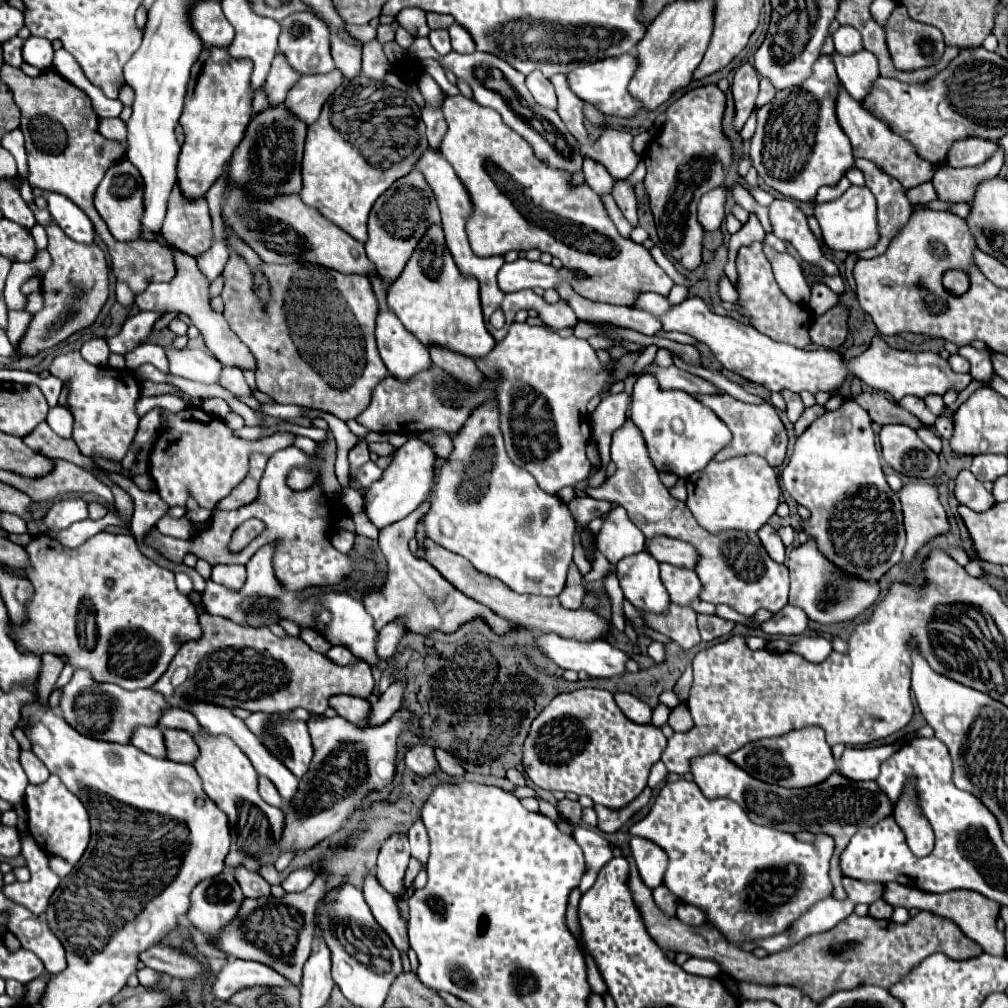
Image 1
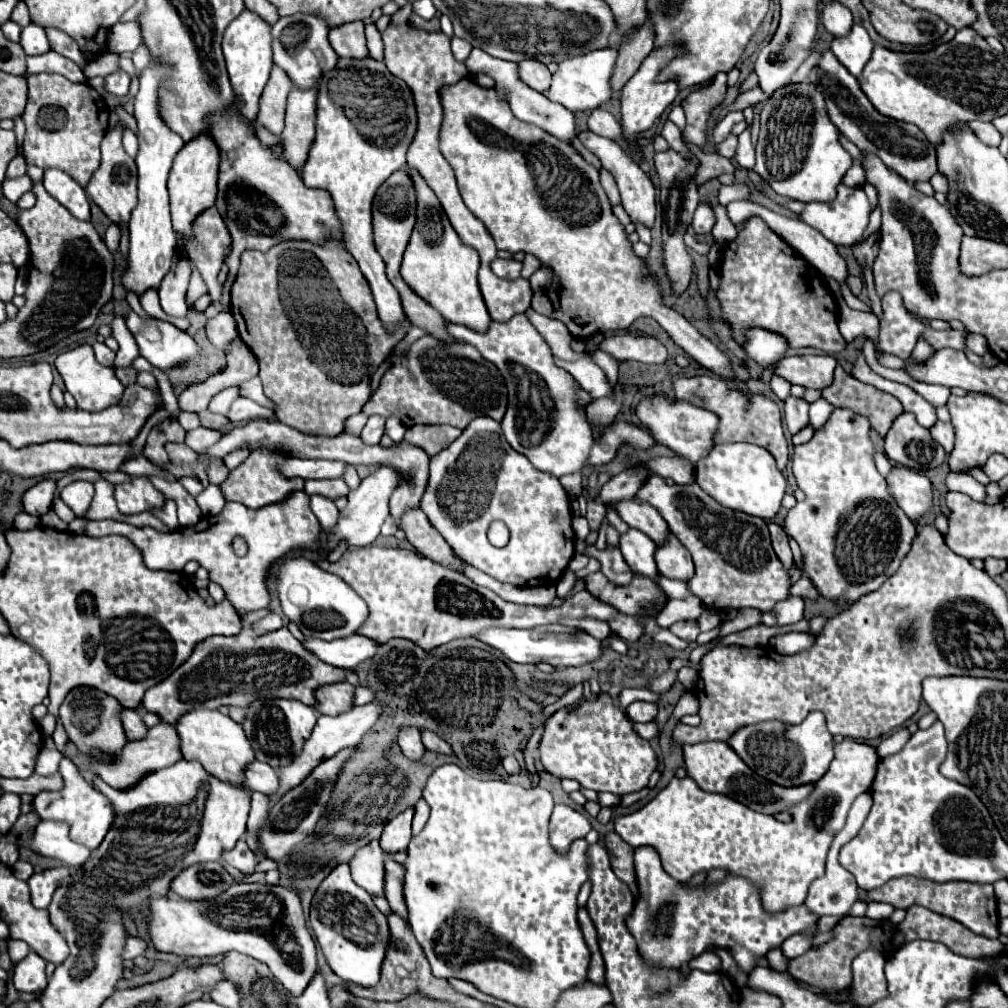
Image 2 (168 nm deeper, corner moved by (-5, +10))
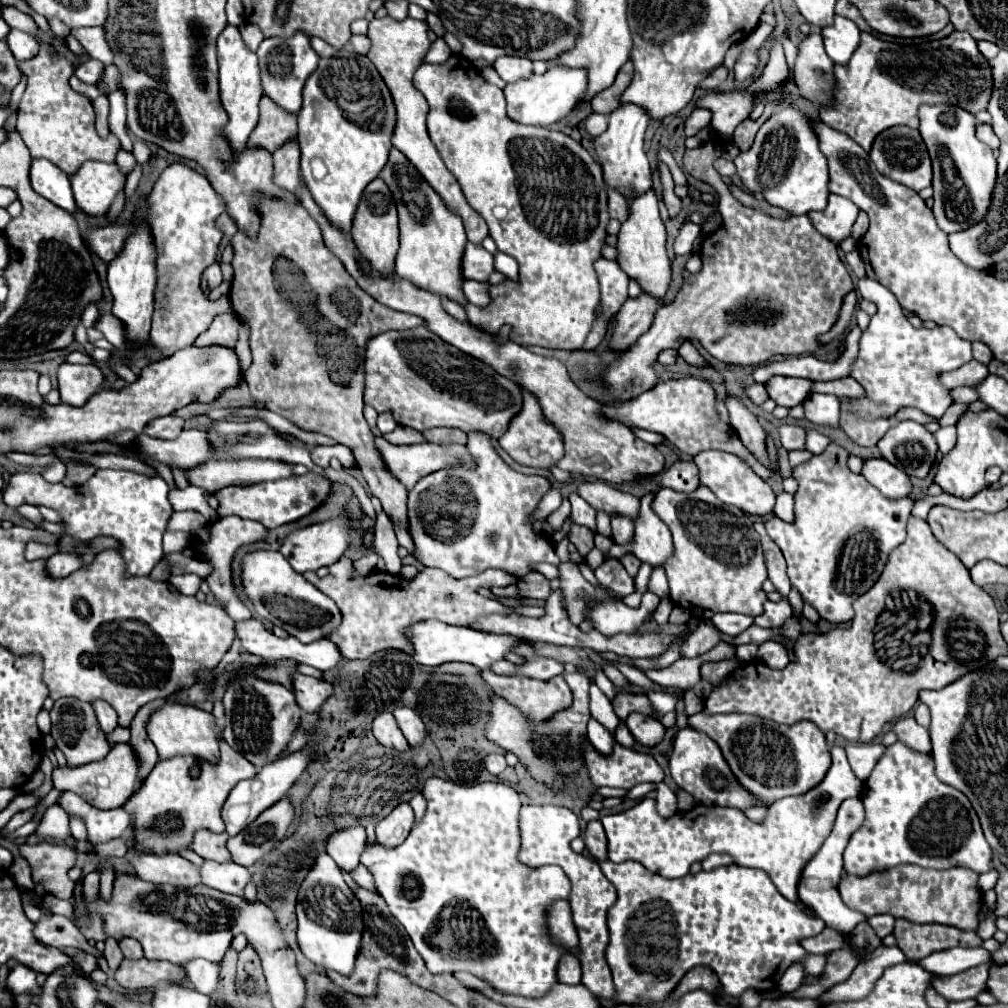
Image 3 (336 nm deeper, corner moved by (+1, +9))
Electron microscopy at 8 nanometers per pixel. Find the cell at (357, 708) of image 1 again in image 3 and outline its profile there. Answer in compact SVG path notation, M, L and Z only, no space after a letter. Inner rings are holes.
M301 673L295 675L293 687L295 687L295 699L297 699L299 707L307 713L319 711L323 707L323 703L333 695L331 683L327 683L323 679L301 675Z

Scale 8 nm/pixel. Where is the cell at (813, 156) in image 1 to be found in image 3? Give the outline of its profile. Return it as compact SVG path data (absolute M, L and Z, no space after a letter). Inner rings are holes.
M785 105L779 109L779 113L773 113L757 131L755 143L751 145L749 151L745 151L743 155L739 155L735 159L735 167L737 167L737 175L741 177L743 185L751 191L751 193L761 193L771 205L775 207L783 207L787 211L791 211L793 215L803 215L809 211L823 211L827 205L827 197L829 197L829 165L827 159L823 157L821 149L819 149L819 139L815 133L815 127L811 123L811 119L807 119L807 115L797 109L795 105Z

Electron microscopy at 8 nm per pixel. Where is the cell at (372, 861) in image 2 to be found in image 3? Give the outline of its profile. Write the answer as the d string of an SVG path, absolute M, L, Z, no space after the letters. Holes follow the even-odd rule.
M361 825L351 827L351 829L343 829L339 833L335 833L329 839L327 845L327 853L335 859L335 863L343 869L343 871L353 871L361 861L361 853L367 845L367 833Z

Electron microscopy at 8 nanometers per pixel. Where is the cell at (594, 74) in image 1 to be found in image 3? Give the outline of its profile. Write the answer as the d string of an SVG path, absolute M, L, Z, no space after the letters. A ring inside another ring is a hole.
M551 67L543 75L533 75L531 79L505 85L507 115L523 125L551 125L567 117L583 99L587 97L587 69L585 67Z

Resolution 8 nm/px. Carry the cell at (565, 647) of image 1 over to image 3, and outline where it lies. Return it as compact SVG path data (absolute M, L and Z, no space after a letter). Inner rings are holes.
M423 621L423 623L415 623L415 627L411 627L409 631L411 643L415 647L413 659L421 665L441 665L447 661L465 661L465 663L473 663L481 669L489 669L495 661L505 659L505 655L513 653L517 647L521 645L529 645L537 651L537 645L523 639L523 637L515 637L515 635L497 635L497 633L485 633L485 631L477 631L471 627L463 627L463 625L447 625L441 621Z

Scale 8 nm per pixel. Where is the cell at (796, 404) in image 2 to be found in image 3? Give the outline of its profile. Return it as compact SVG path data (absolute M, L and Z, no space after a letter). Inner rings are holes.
M781 423L779 425L779 437L781 437L781 445L787 451L789 449L803 449L805 447L805 431L799 425Z

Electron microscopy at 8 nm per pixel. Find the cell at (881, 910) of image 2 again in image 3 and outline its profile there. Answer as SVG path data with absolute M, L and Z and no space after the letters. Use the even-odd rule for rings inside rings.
M799 963L791 965L779 981L779 991L783 991L783 993L795 991L801 985L801 979L803 979L803 967Z

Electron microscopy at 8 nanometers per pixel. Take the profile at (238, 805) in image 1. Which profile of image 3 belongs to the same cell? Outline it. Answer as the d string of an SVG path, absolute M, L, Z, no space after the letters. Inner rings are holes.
M167 703L151 715L151 719L147 723L147 733L149 733L149 739L155 743L161 759L171 759L177 755L191 755L191 757L205 759L209 763L217 763L217 759L219 759L223 727L217 723L213 713L207 713L199 707Z

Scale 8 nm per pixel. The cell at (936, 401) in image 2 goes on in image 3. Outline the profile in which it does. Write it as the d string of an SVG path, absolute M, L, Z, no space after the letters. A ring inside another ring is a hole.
M971 387L951 389L951 397L953 397L953 403L971 403L971 401L977 401L977 393Z

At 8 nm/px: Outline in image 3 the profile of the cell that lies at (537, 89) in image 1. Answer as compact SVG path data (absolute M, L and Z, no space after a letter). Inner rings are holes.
M503 57L493 63L499 77L505 83L517 83L521 79L529 79L533 75L533 63L523 57Z

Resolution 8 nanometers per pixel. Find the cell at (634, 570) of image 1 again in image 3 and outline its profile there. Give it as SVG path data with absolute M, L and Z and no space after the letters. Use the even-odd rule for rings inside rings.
M613 515L611 517L611 527L613 527L613 541L617 545L629 543L635 535L635 527L633 527L631 519L623 519L623 515Z

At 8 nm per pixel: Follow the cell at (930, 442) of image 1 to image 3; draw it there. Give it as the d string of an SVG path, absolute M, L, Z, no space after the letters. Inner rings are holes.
M941 427L937 433L935 433L935 441L939 445L939 451L945 455L949 453L953 447L955 447L955 427Z

